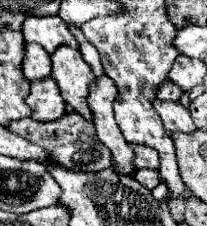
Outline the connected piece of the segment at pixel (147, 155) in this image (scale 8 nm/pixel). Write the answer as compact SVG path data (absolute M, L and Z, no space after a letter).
M132 144L132 150L134 150L134 162L132 166L136 170L140 168L158 168L158 152L154 148L148 148L148 146L142 146L142 144Z

